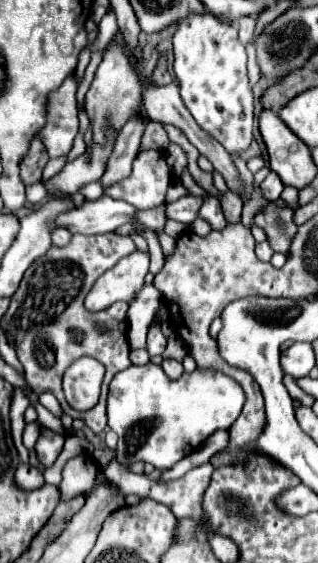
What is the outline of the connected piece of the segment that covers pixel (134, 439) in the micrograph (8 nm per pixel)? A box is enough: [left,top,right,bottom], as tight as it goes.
[107,365,245,469]

